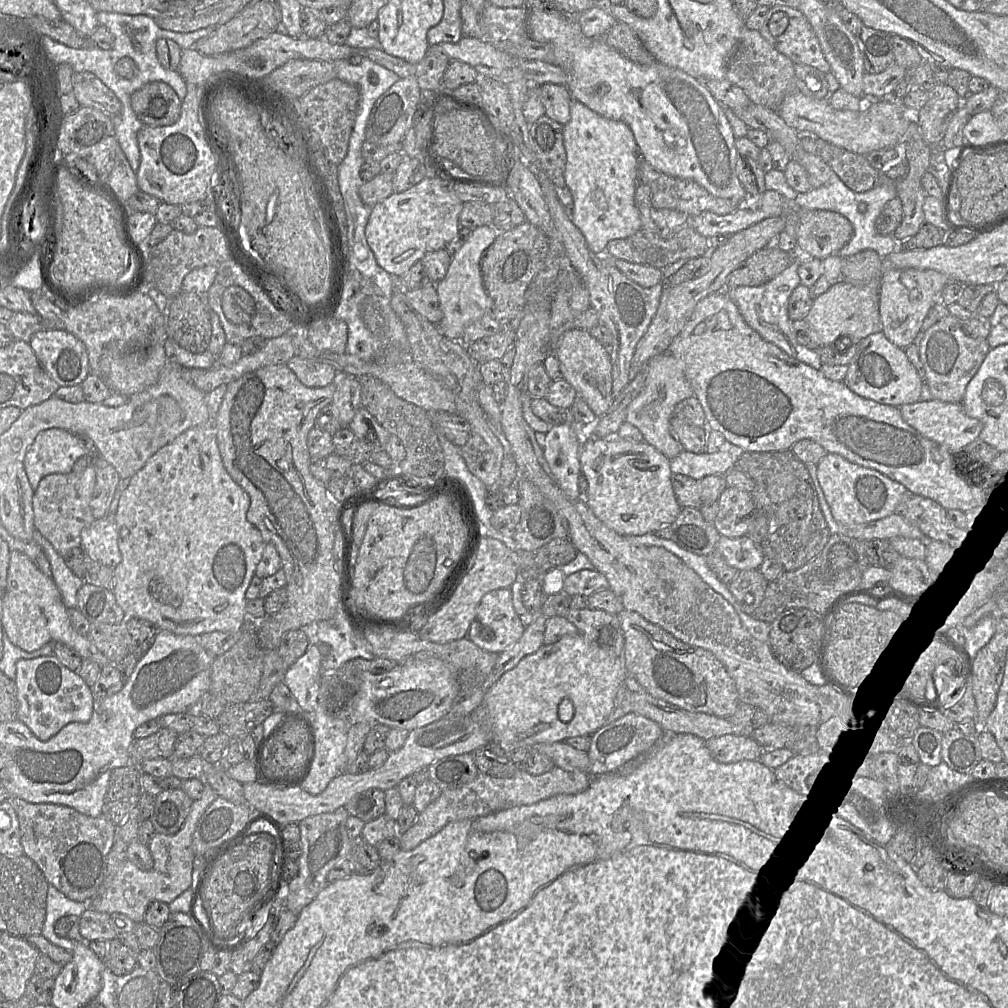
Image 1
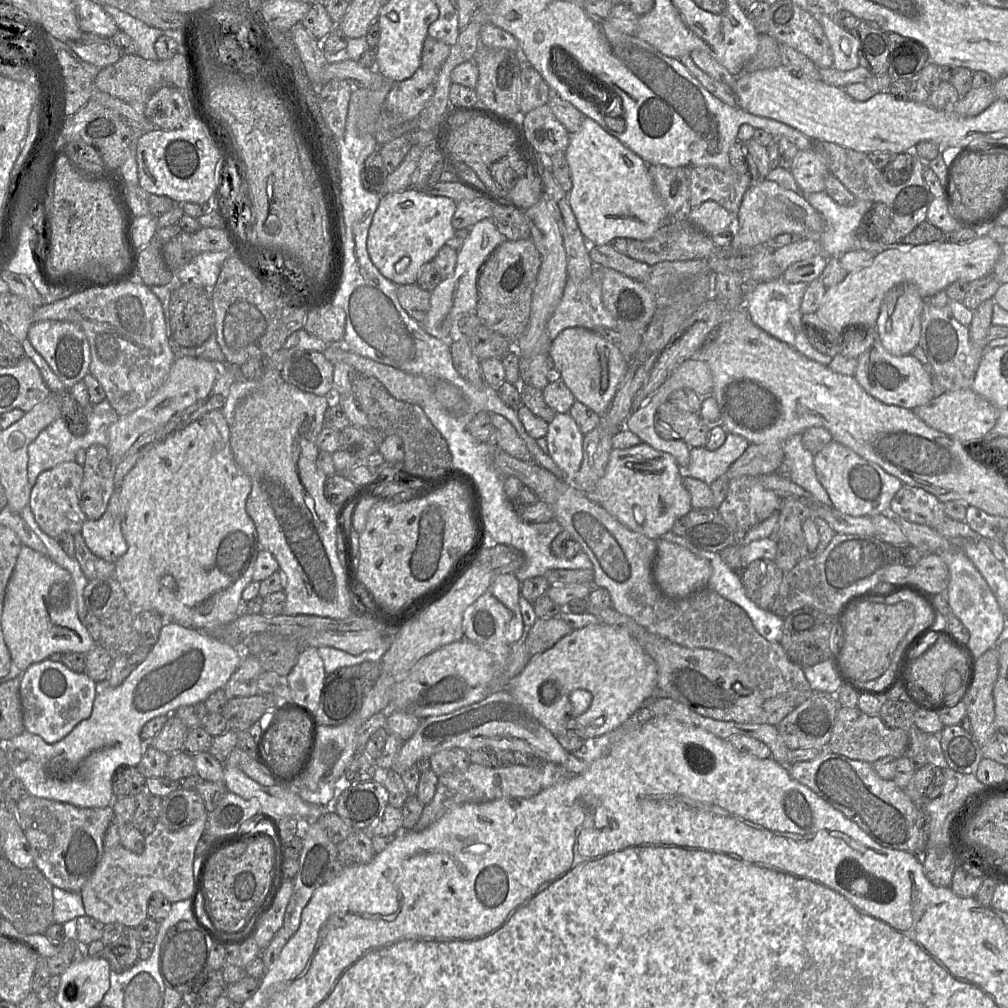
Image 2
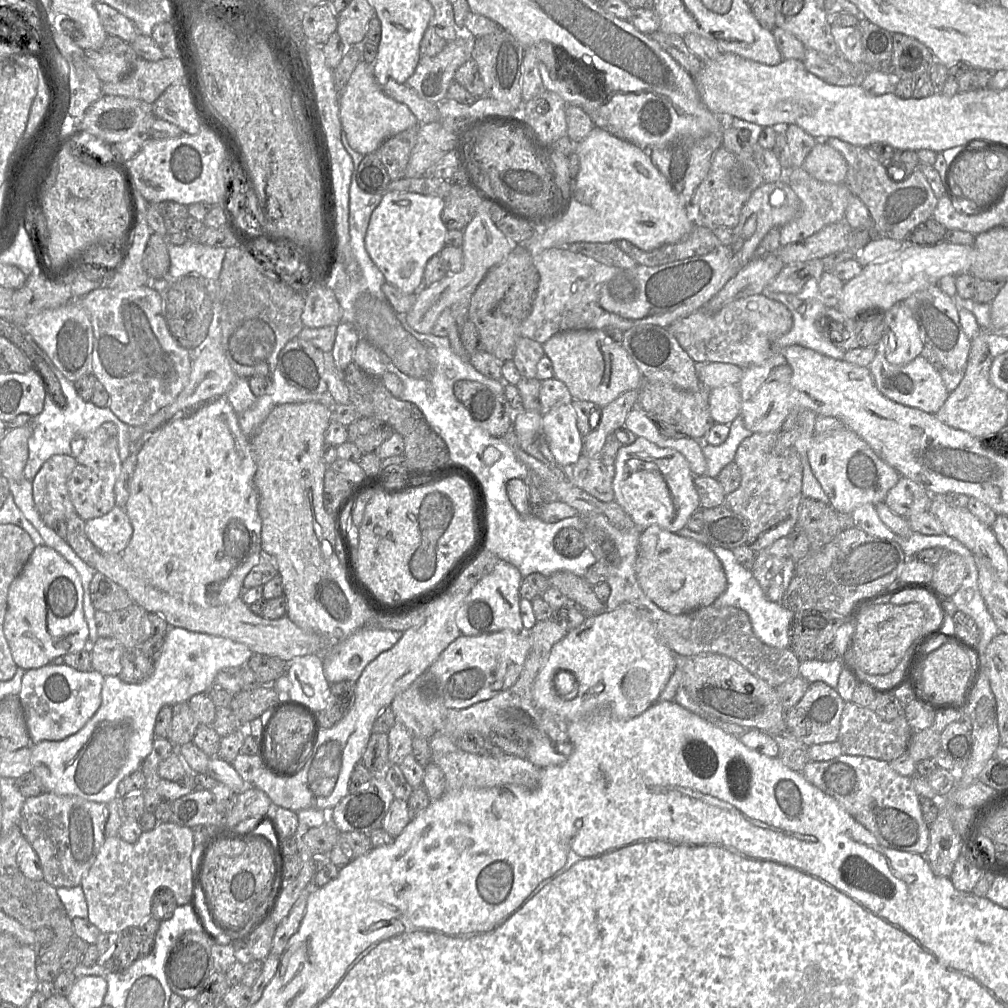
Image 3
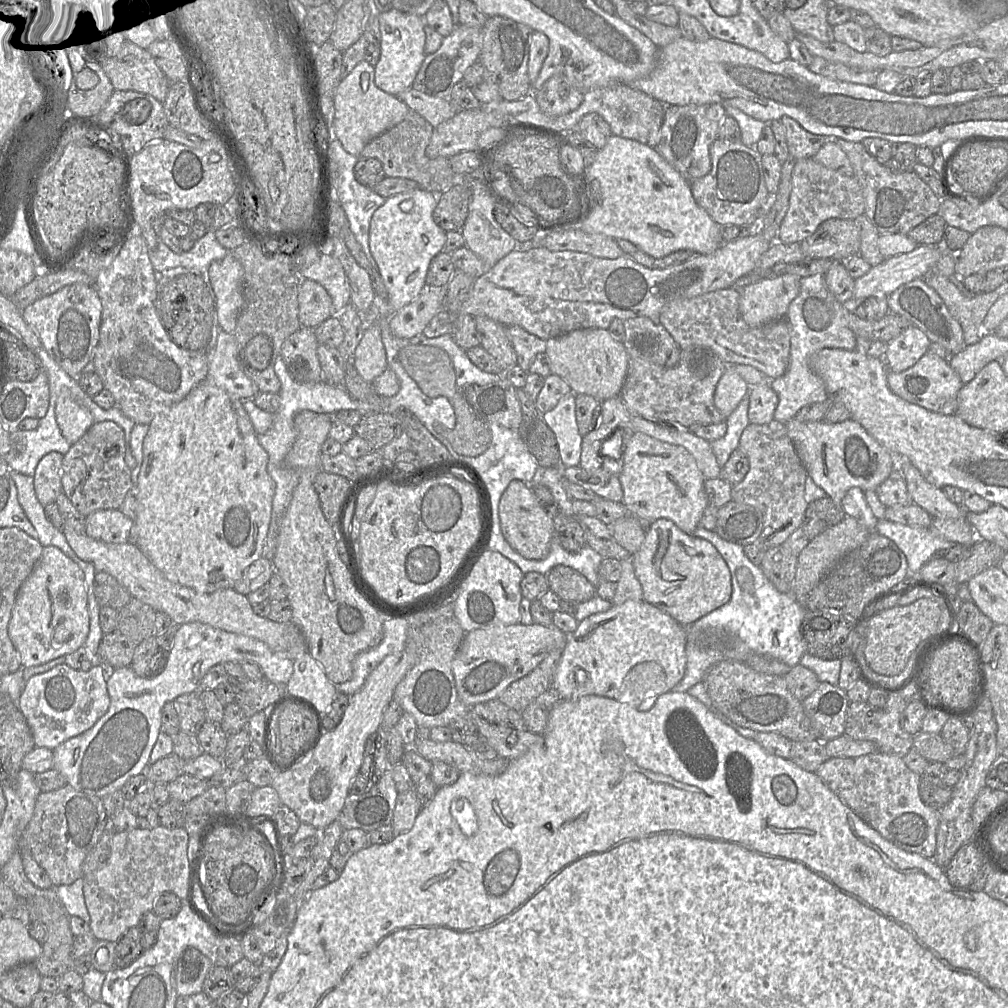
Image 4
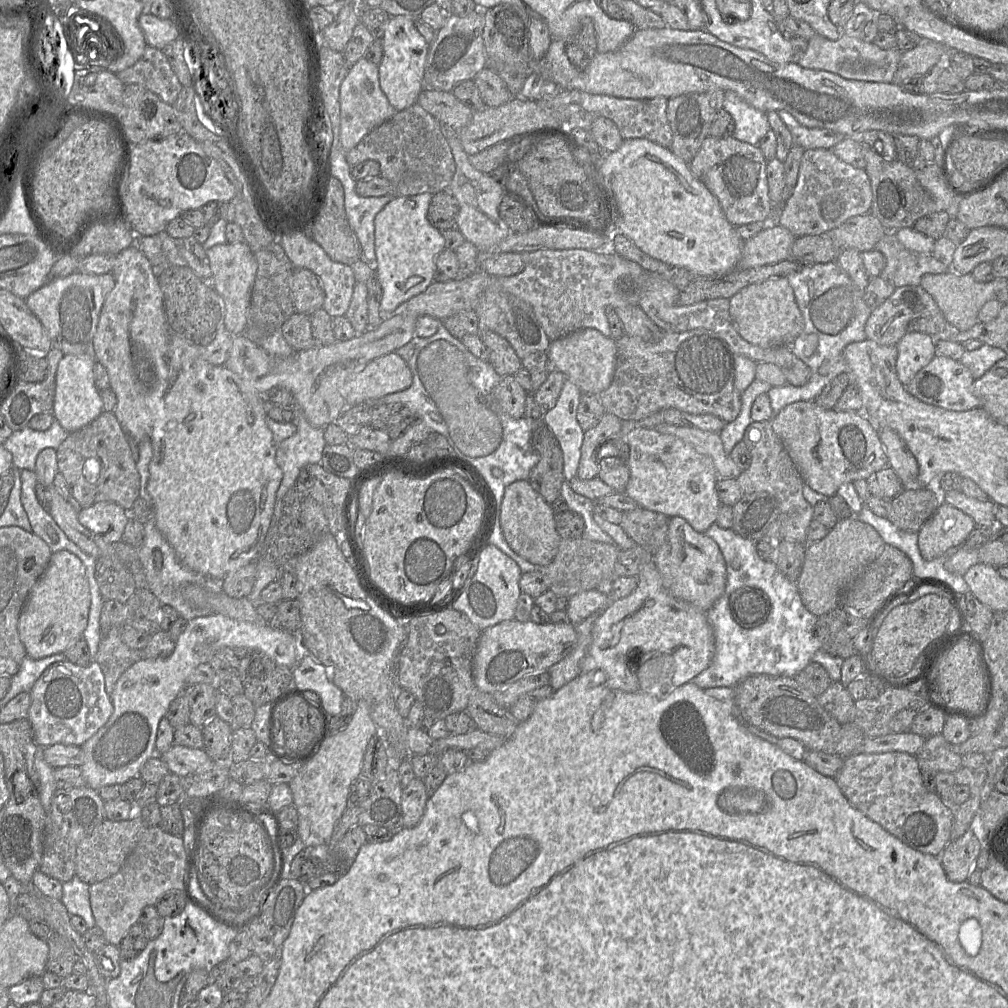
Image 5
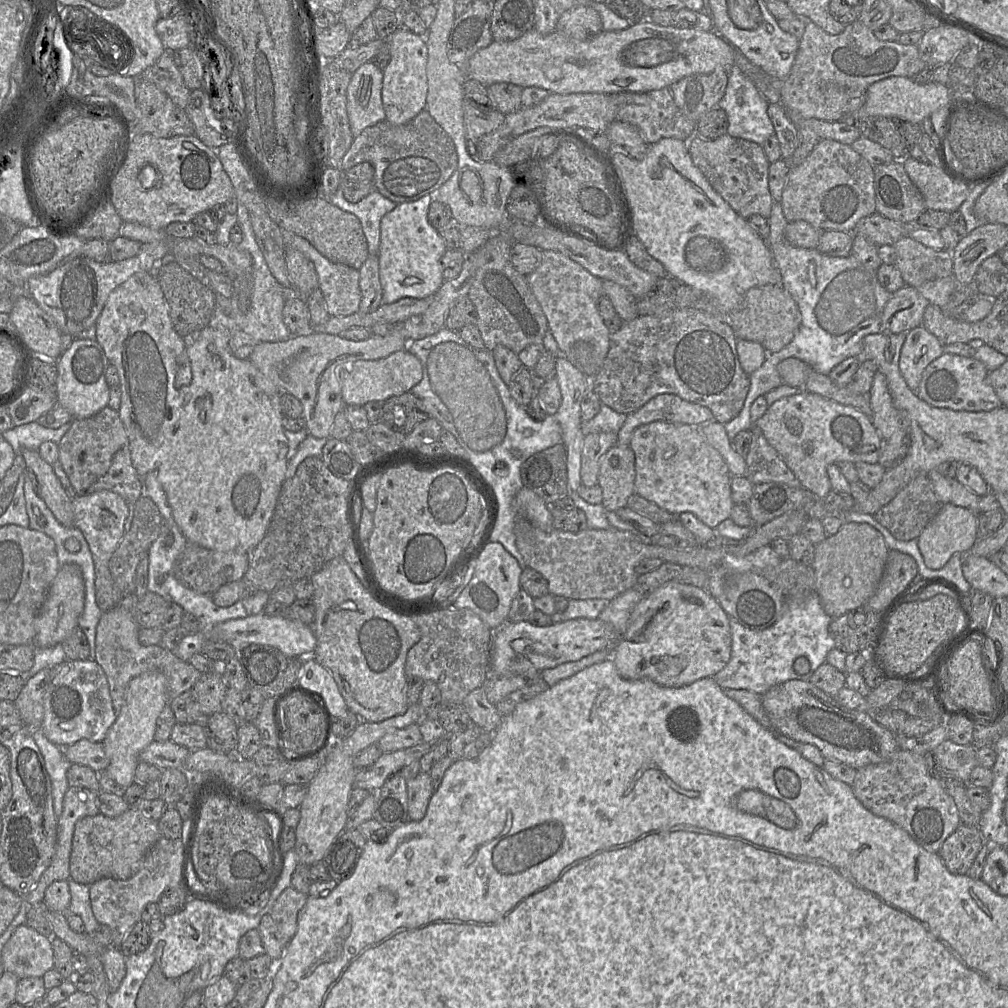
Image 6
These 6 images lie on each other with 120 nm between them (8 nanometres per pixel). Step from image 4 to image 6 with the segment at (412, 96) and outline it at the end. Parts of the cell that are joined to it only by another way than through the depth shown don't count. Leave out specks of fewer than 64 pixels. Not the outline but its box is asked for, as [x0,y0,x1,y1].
[464,104,505,157]

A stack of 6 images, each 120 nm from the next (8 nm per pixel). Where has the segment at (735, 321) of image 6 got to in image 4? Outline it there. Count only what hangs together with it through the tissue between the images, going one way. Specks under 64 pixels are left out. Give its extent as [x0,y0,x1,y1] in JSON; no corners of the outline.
[739,274,800,327]

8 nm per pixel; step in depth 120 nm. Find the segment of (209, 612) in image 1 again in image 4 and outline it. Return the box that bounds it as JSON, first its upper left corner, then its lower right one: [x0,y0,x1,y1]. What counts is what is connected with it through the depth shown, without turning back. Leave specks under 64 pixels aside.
[131,379,275,594]

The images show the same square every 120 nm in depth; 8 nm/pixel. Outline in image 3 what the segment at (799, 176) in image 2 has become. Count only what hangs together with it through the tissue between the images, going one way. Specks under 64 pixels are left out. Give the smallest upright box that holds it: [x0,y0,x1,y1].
[802,142,847,184]

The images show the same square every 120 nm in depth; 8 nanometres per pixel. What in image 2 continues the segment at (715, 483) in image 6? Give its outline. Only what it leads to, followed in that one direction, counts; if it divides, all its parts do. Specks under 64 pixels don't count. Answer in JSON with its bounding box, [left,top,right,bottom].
[593,442,693,540]

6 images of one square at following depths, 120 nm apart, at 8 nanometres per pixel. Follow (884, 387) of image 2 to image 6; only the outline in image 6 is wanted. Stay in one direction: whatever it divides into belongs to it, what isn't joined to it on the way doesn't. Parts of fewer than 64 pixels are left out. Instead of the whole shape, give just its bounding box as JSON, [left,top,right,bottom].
[917,353,1002,412]

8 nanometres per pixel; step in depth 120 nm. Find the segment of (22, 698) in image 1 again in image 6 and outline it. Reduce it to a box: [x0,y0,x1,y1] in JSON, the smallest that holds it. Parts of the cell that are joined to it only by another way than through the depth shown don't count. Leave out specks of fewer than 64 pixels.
[41,660,116,747]

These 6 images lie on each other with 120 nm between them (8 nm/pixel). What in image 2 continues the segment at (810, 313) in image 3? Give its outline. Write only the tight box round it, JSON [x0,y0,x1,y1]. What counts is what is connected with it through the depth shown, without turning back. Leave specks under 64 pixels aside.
[745,277,833,366]

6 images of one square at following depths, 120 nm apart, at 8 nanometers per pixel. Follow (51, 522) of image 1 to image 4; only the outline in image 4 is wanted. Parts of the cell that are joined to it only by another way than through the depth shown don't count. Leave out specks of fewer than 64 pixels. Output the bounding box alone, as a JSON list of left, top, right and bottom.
[34,451,63,506]

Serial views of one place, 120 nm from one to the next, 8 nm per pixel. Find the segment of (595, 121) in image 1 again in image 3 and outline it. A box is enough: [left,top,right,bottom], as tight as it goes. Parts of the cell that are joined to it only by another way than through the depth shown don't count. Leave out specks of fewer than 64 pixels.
[518,126,696,256]

